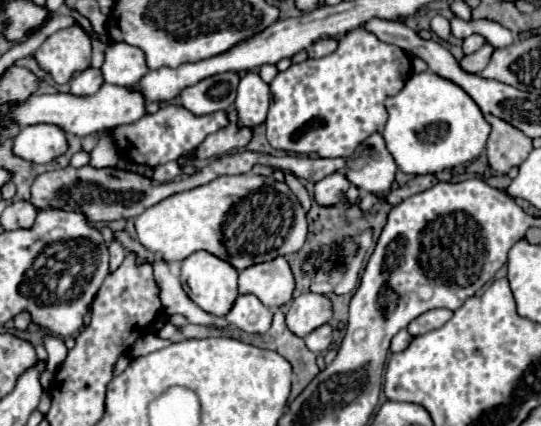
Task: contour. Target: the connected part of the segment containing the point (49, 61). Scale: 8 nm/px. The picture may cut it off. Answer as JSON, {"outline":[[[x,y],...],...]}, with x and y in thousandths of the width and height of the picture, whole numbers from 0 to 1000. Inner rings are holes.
{"outline":[[[148,59],[115,68],[74,106],[63,138],[96,176],[104,195],[126,195],[137,171],[168,155],[170,110],[163,89]]]}

